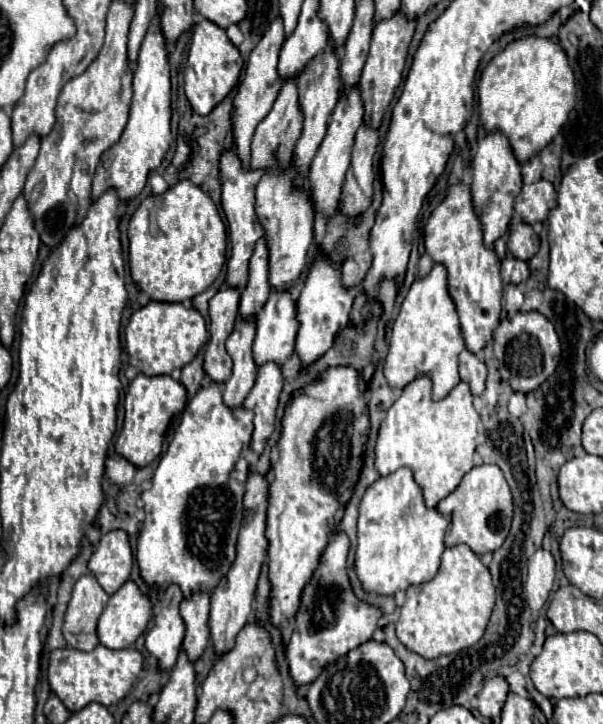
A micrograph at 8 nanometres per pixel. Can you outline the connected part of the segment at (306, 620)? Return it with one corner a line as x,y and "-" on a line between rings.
338,530
326,546
326,550
322,552
318,568
312,574
312,580
302,590
302,604
296,614
296,628
286,648
290,674
298,686
310,684
318,678
326,664
348,654
356,646
368,642
374,630
378,628
378,620
382,618
382,610
378,606
358,600
352,592
352,584
346,574
348,548
348,536

